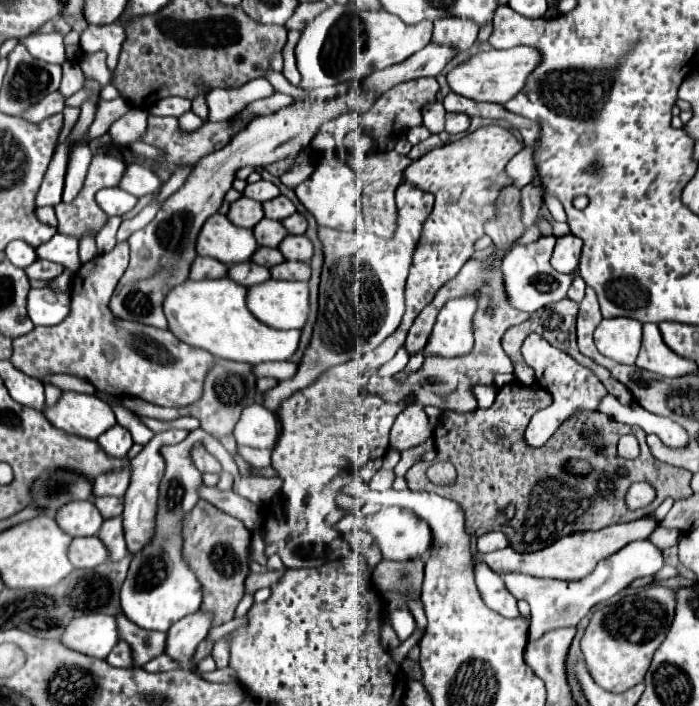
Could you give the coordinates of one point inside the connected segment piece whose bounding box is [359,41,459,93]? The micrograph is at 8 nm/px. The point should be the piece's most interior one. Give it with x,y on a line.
429,61

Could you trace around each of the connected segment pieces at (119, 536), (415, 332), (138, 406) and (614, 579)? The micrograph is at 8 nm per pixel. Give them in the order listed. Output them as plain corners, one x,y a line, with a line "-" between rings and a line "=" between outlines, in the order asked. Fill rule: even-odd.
113,517
113,519
107,519
97,537
107,545
107,551
111,553
109,561
121,561
125,555
127,555
127,547
125,547
125,537
123,537
123,523
121,523
121,517
=
431,301
421,313
419,317
415,319
409,335
407,335
407,341
405,341
405,349
409,355
415,355
419,351
423,351
428,338
431,334
431,329
435,325
435,301
=
217,359
215,367
209,371
207,379
205,379
205,393
199,401
195,401
193,405
189,407
181,407
181,409
167,409
167,407
155,407
151,403
145,403
141,399
131,399
131,397
125,397
121,399
123,405
139,415
145,415
145,417
153,417
153,419
161,419
161,421
171,421
177,419
177,417
183,417
183,415
191,415
195,419
201,421
201,427
205,431
209,431
213,437
221,437
221,435
227,435
229,431
233,431
235,423
239,421
239,415
241,411
255,403
255,381
257,377
251,373
253,365
249,363
237,363
237,361
225,361
225,359
=
643,539
643,541
633,541
631,545
619,549
619,553
613,553
611,557
599,561
593,573
589,573
579,581
537,579
521,573
505,573
501,577
507,581
507,587
517,599
525,599
531,605
531,641
535,641
547,631
577,625
597,603
611,599
639,577
655,575
663,565
665,565
663,553
653,543

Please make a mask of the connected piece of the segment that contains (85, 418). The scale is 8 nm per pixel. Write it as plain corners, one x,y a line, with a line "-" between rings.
63,391
53,407
45,407
43,415
59,429
85,439
97,439
117,423
113,409
95,395

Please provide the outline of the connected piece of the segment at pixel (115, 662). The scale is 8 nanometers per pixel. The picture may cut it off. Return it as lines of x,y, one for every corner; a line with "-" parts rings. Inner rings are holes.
119,641
119,645
115,645
115,649
111,649
111,653
107,655
107,663
113,667
133,667
129,645
125,641

